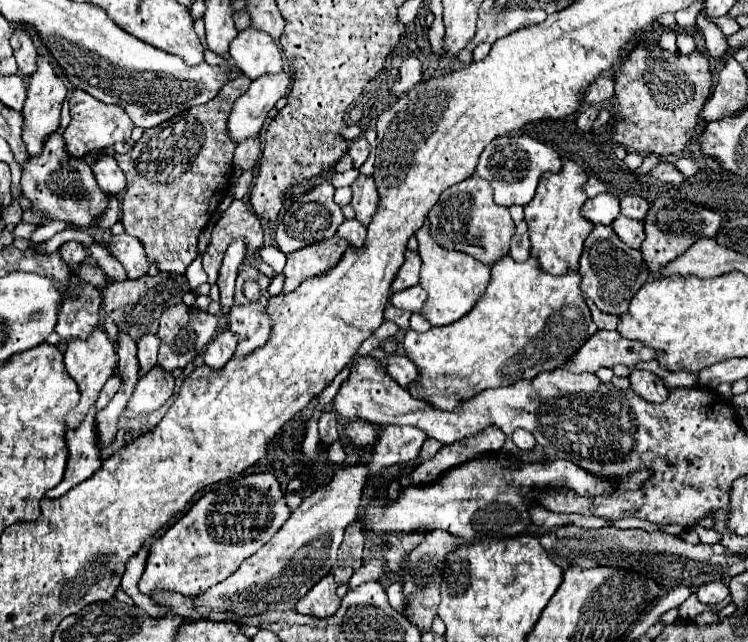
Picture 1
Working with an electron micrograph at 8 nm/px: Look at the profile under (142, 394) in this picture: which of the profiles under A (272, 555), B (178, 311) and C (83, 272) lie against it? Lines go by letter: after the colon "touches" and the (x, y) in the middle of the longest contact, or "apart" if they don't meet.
A: apart
B: touches (163, 367)
C: apart

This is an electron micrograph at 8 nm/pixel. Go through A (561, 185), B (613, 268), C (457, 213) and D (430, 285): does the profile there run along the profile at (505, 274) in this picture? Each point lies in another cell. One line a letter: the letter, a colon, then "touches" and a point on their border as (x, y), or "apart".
A: touches (547, 271)
B: touches (580, 282)
C: touches (500, 260)
D: touches (472, 308)

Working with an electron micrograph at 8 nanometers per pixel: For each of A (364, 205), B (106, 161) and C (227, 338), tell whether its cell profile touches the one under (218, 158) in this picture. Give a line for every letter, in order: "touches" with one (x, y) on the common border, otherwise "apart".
A: apart
B: touches (123, 172)
C: apart

